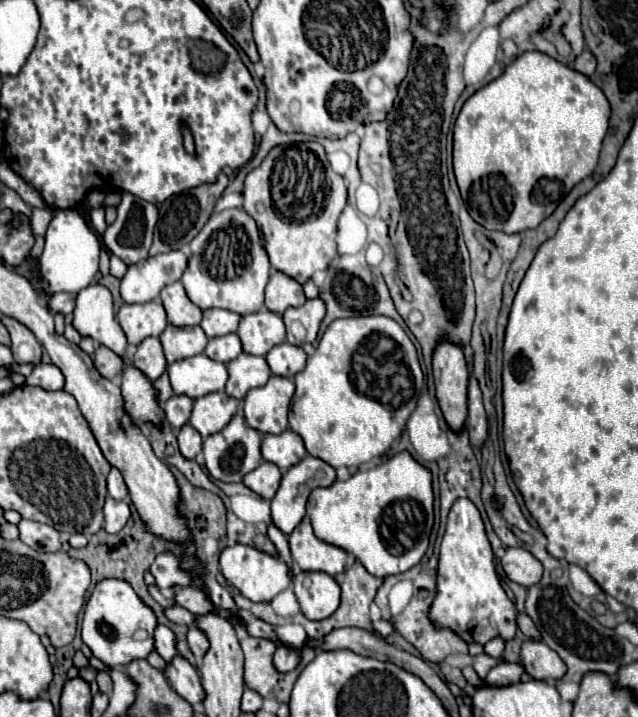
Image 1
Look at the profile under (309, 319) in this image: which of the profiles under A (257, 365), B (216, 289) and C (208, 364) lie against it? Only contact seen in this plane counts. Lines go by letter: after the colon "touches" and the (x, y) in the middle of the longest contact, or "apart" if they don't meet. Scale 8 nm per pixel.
A: apart
B: apart
C: apart

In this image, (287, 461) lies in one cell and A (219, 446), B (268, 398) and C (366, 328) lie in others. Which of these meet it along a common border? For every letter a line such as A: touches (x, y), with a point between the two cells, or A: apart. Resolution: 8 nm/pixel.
A: touches (259, 447)
B: touches (275, 434)
C: touches (300, 438)

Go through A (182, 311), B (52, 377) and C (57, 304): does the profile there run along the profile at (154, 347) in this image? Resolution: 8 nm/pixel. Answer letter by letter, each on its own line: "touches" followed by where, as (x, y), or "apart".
A: apart
B: apart
C: apart

